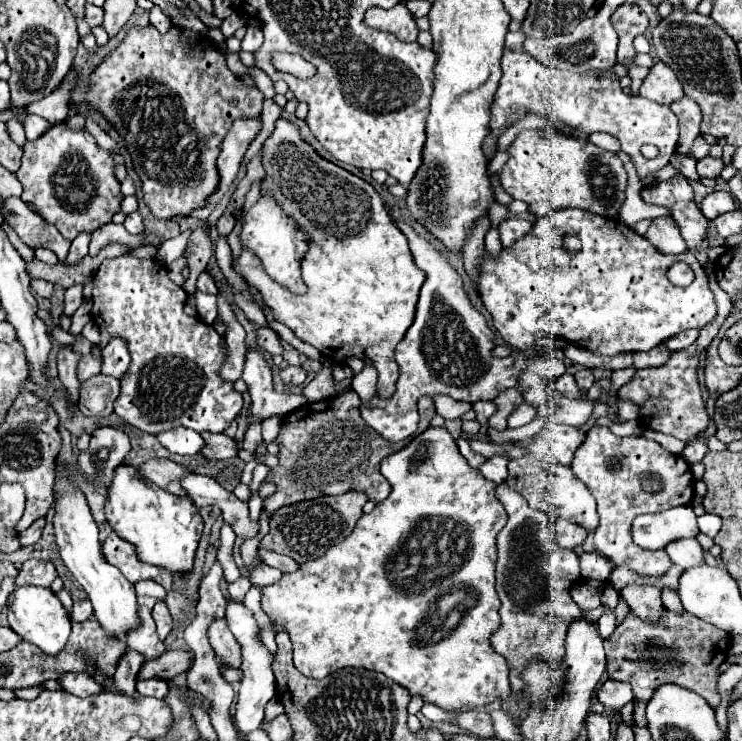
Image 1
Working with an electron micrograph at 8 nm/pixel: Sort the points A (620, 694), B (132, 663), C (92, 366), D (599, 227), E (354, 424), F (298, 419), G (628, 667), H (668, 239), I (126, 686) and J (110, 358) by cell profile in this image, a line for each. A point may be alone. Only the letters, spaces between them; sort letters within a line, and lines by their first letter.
A
B I
C
D
E F
G
H
J

